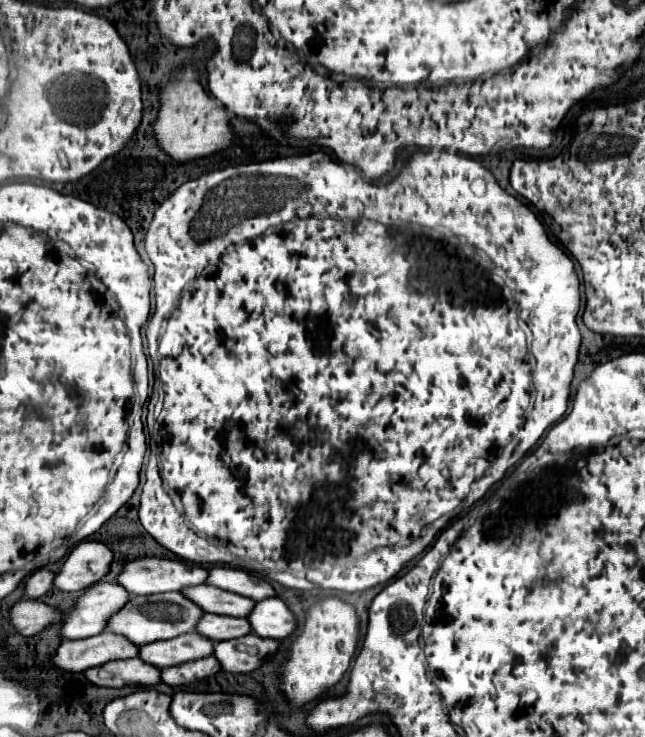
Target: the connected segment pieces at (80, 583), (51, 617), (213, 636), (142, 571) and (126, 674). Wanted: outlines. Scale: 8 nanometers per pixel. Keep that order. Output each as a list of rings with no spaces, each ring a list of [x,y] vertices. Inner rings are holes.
[[[83,541],[67,555],[59,573],[55,573],[53,585],[59,591],[81,591],[109,571],[111,559],[113,553],[103,543]]]
[[[17,601],[9,611],[9,623],[15,627],[17,633],[29,637],[45,629],[47,625],[59,621],[59,615],[53,607],[41,603],[41,601]]]
[[[205,613],[195,631],[207,639],[215,641],[223,641],[223,639],[235,639],[235,637],[243,637],[247,633],[251,633],[251,629],[247,627],[245,619],[239,617],[229,617],[229,615],[215,615],[215,613]]]
[[[141,557],[123,565],[115,583],[125,587],[125,591],[135,595],[151,595],[163,591],[179,591],[187,585],[201,585],[207,577],[205,567],[161,559],[161,557]]]
[[[115,659],[83,671],[85,679],[103,687],[145,687],[159,681],[159,669],[135,659]]]

